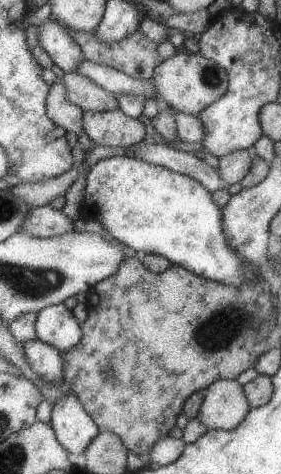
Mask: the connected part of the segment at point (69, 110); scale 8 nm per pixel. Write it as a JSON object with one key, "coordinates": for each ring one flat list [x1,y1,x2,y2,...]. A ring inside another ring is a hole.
{"coordinates":[[53,83,45,97,45,112,52,123,78,135,83,129,82,112,77,105,70,103,65,96,63,83]]}

